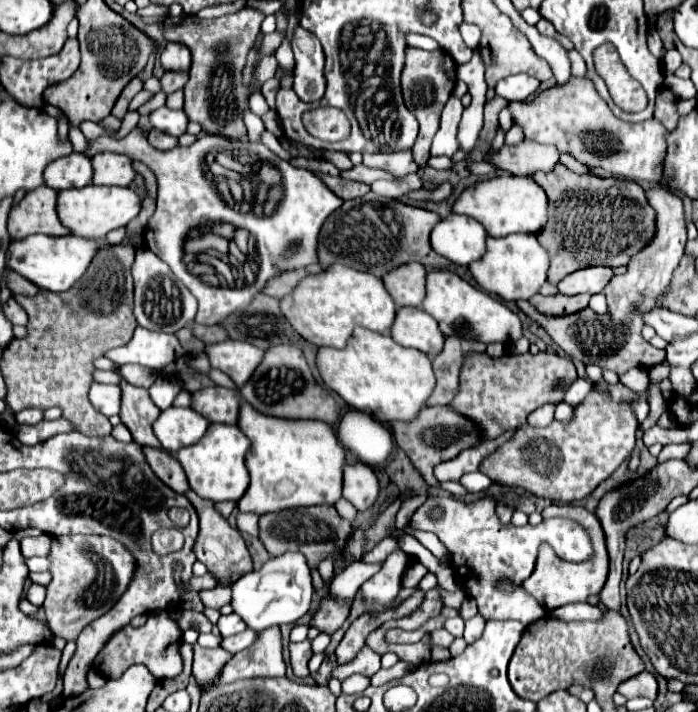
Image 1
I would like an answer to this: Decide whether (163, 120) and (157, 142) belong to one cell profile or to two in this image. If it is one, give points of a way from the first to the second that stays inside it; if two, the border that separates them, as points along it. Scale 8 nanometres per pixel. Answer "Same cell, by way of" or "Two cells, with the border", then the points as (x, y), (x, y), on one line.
Two cells, with the border (153, 128), (158, 129), (159, 131), (163, 131), (163, 133), (166, 133), (167, 135), (172, 135), (173, 137), (178, 138)

